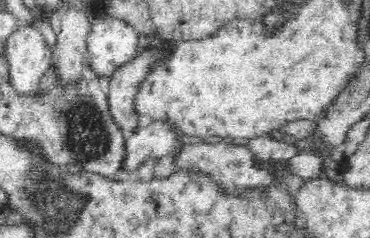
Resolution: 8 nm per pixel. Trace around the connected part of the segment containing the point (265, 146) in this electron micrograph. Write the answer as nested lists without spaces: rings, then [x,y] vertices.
[[[269,135],[254,138],[248,142],[248,145],[256,153],[258,161],[264,163],[266,167],[274,164],[274,162],[290,161],[303,150],[302,143],[290,144],[282,142],[282,140],[276,140]]]

